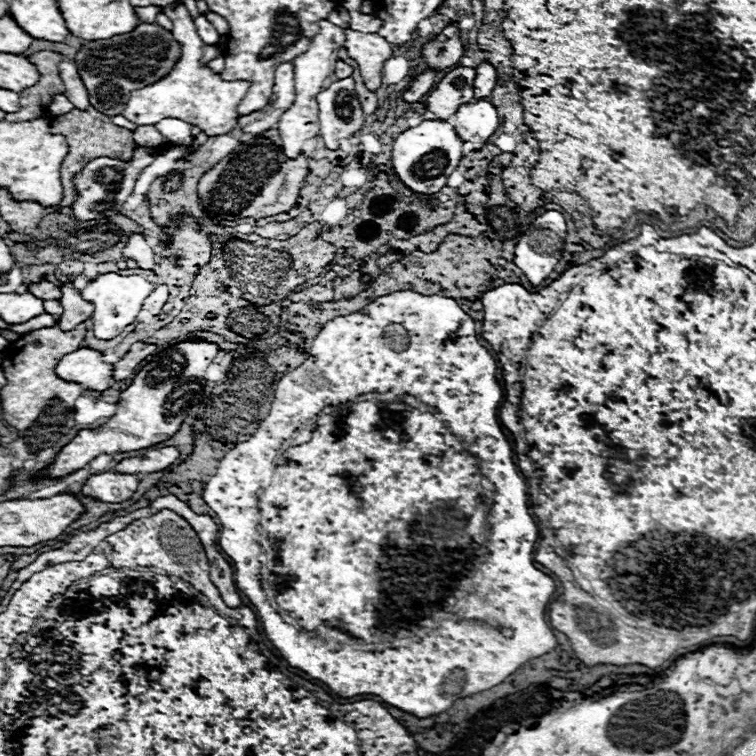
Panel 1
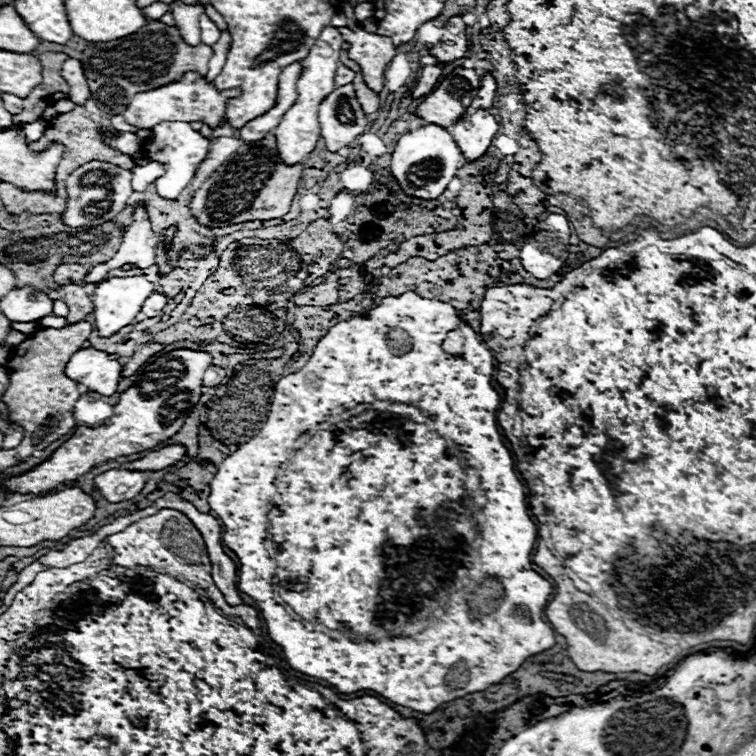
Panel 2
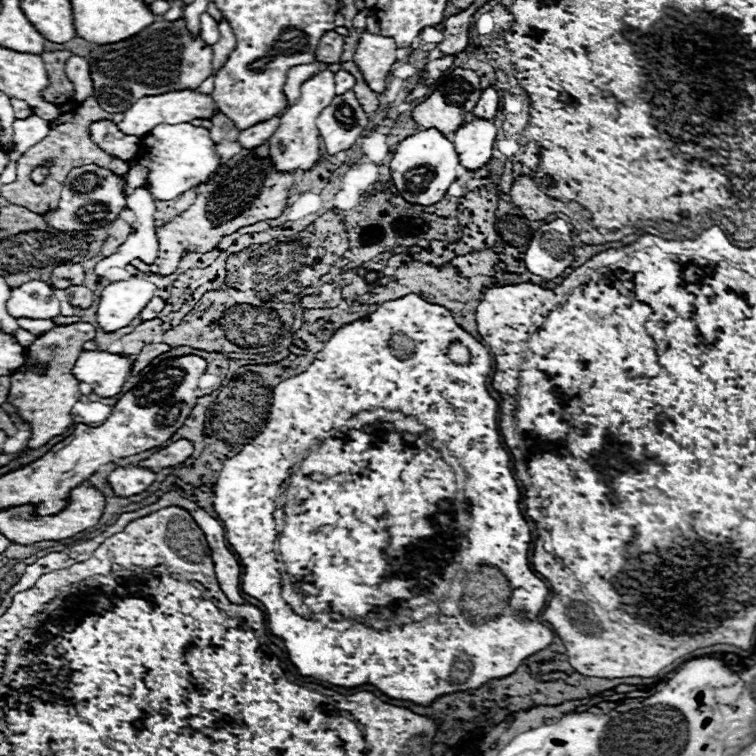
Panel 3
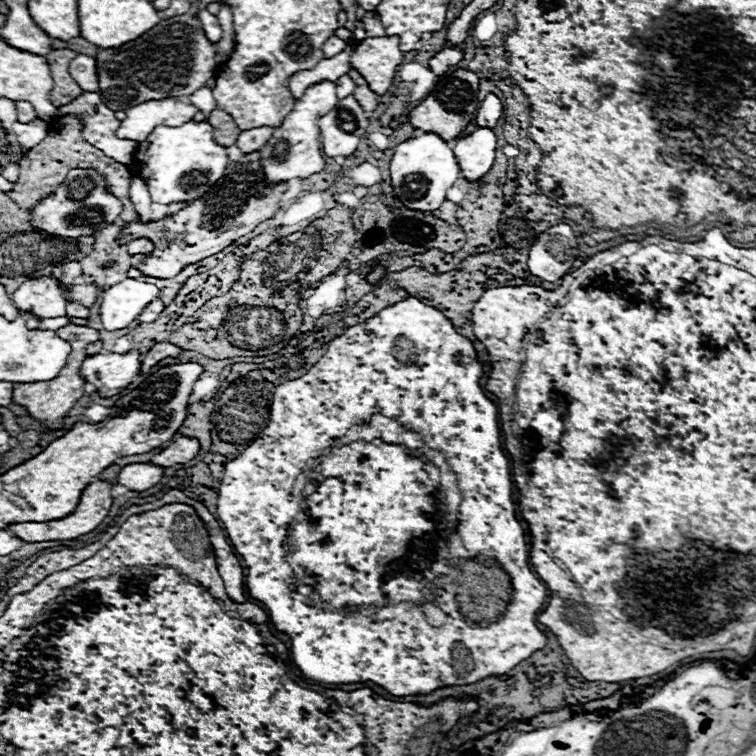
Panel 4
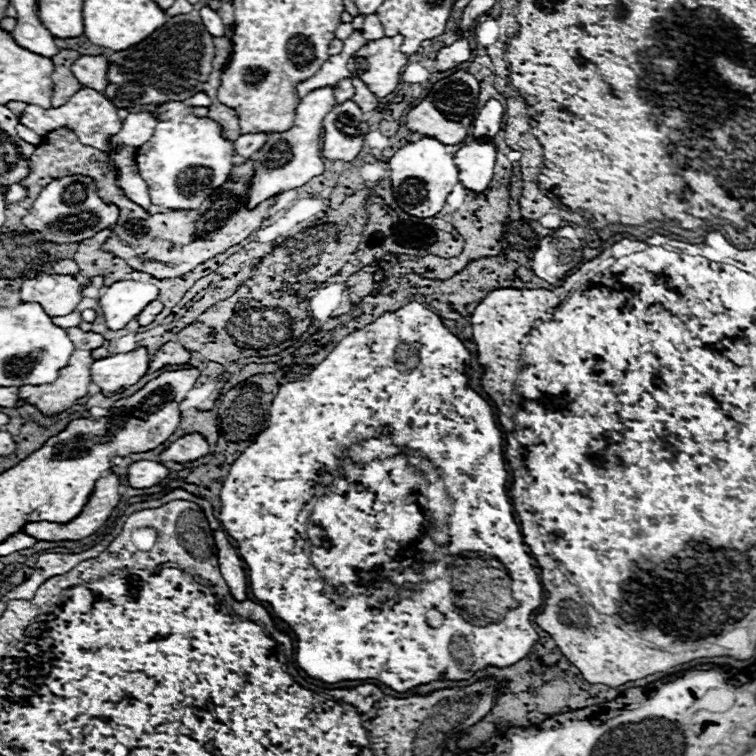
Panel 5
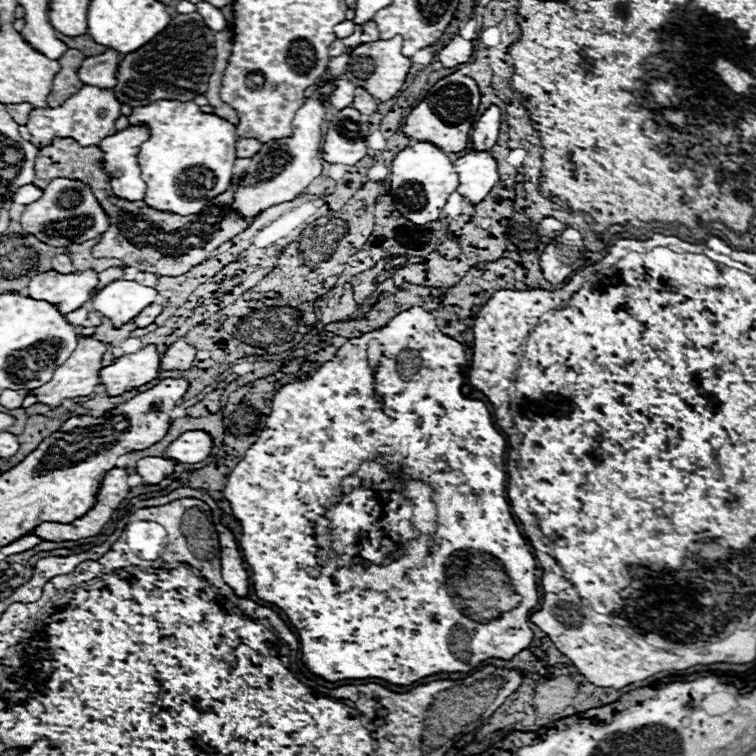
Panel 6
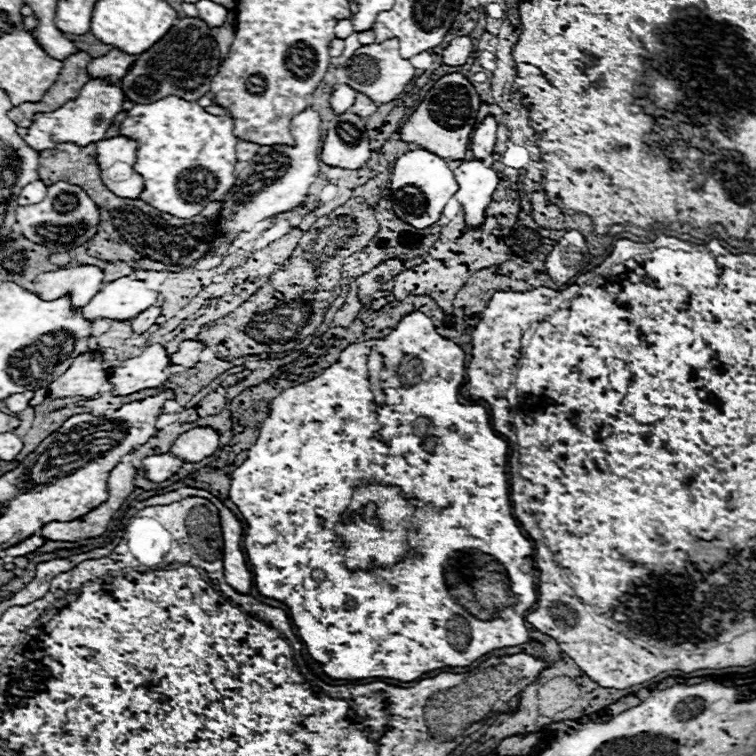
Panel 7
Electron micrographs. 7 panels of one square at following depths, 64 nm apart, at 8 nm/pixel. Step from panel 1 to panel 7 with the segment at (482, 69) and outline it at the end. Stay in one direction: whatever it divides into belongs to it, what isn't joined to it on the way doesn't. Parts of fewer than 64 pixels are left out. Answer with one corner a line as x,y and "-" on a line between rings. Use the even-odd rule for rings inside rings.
488,116
472,134
472,142
470,142
472,156
478,160
490,158
494,152
494,144
496,144
496,122
492,116

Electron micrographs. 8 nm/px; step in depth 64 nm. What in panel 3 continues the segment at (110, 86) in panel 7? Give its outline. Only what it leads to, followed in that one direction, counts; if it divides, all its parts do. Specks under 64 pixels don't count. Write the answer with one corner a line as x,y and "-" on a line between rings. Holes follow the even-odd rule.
10,98
10,102
12,102
12,106
14,106
14,114
16,114
16,118
18,118
18,120
24,120
24,118
32,116
32,110
30,110
30,106
28,106
24,100
-
96,120
90,124
90,138
98,148
106,150
110,156
116,156
124,162
134,162
140,150
142,140
134,136
124,136
118,130
118,124
112,120

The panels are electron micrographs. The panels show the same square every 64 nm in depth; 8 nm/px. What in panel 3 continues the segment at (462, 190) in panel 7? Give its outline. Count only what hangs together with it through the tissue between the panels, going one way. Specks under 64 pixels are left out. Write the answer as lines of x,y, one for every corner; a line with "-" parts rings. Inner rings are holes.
474,118
468,124
462,124
458,132
454,132
452,144
460,156
460,164
474,172
490,162
498,128
492,122

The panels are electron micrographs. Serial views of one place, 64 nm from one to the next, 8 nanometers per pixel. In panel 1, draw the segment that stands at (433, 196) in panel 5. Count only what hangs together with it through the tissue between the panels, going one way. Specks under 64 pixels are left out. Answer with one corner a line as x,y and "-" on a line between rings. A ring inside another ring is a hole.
424,120
416,128
408,128
394,140
392,150
392,168
406,188
418,194
436,194
446,186
448,176
456,170
460,160
464,158
464,144
454,134
454,128
448,122

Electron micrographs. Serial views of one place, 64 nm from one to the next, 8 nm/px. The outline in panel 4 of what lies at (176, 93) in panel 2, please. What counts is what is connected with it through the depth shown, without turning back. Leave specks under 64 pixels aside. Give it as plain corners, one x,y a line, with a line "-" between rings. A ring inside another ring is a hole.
166,98
166,100
154,100
154,102
144,102
140,106
132,106
126,110
126,118
122,120
118,128
118,136
134,142
144,142
150,132
158,124
170,124
178,126
188,120
198,112
196,106
184,104
180,98

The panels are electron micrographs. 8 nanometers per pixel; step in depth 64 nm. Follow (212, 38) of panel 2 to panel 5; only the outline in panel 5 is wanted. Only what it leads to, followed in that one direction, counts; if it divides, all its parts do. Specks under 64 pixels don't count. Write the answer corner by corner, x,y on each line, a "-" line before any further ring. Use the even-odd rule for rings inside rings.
204,6
204,8
200,8
200,16
202,16
202,22
204,22
206,30
208,30
212,36
222,36
222,34
224,34
224,22
222,22
222,18
218,16
216,10
212,10
210,6

